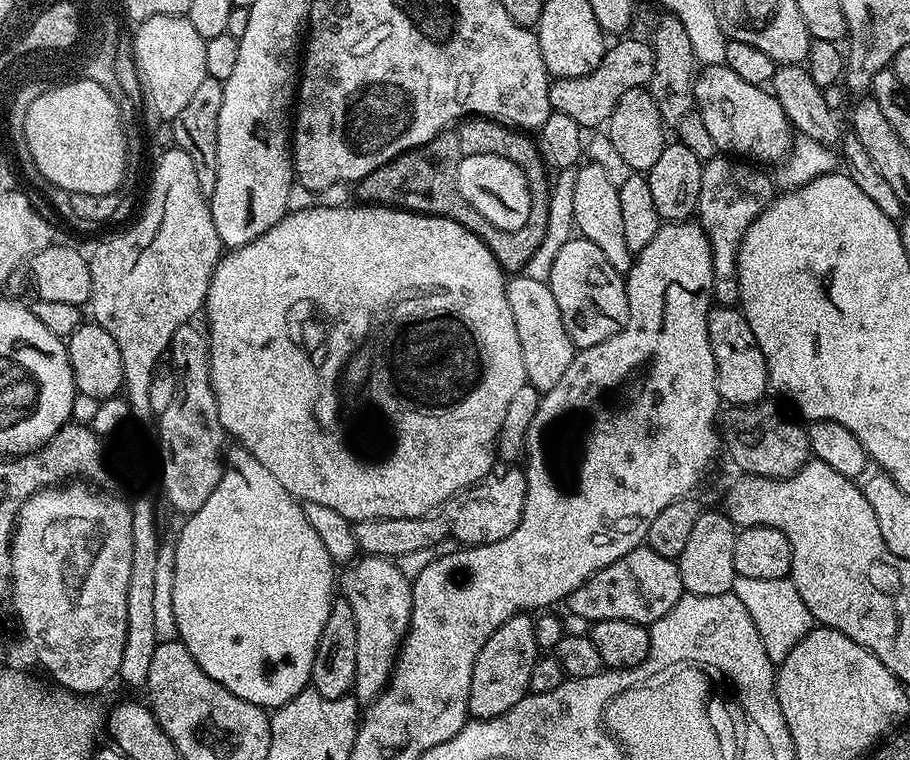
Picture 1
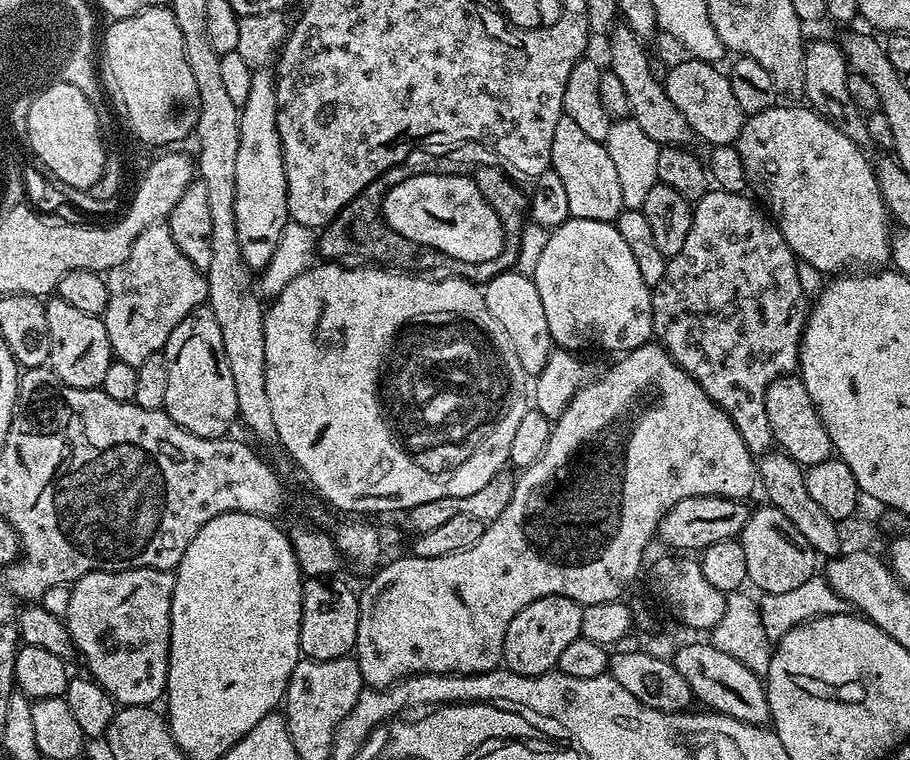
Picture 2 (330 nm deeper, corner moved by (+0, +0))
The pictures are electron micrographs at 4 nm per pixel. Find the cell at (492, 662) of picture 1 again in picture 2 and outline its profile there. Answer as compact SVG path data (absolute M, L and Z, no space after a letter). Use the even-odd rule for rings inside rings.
M547 596L530 602L506 626L502 664L507 671L519 676L540 676L553 671L558 662L558 654L570 646L570 642L581 639L582 607L565 596Z

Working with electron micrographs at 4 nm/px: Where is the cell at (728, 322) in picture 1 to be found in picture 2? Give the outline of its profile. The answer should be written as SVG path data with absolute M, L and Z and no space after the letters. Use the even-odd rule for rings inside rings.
M799 375L777 376L772 380L766 390L764 405L766 418L772 427L773 441L791 460L807 466L822 462L833 455L830 434L826 434L826 426L822 426L822 418L818 418L818 410L814 410L814 402L810 394L806 394L806 386Z

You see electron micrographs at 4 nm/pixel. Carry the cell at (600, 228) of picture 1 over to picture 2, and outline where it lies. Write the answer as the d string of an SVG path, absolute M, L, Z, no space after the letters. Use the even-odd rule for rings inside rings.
M568 116L554 126L552 167L566 185L566 198L570 201L569 217L573 220L586 218L590 222L613 223L625 207L622 189L618 182L617 167L607 153L605 141L589 138Z

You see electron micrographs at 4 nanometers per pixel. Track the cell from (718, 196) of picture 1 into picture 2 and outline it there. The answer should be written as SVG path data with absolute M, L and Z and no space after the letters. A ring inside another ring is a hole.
M709 190L701 200L695 201L690 222L690 234L686 234L686 243L682 250L674 254L664 265L662 282L652 288L652 330L655 339L663 344L665 352L706 390L708 397L738 426L738 434L742 434L742 442L754 454L763 454L773 447L772 427L766 418L766 390L770 382L777 376L787 376L797 371L800 363L800 333L802 316L796 313L800 304L800 272L796 255L790 250L786 238L782 238L780 227L775 219L751 195L744 192L722 192Z

